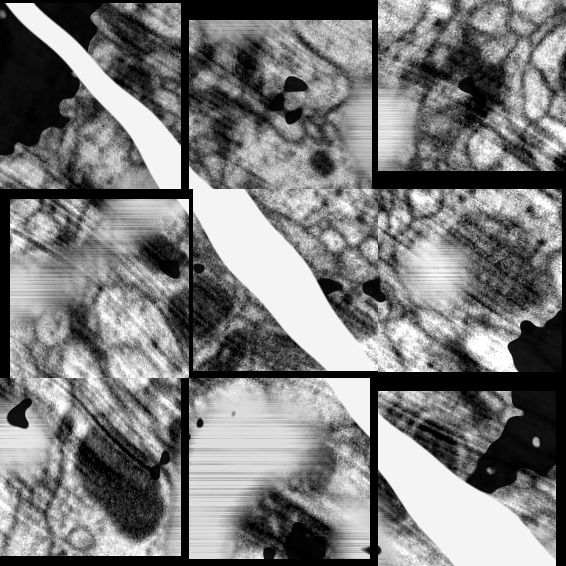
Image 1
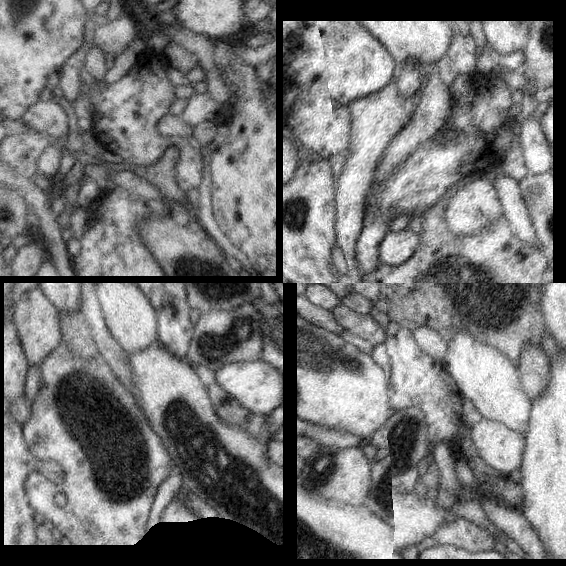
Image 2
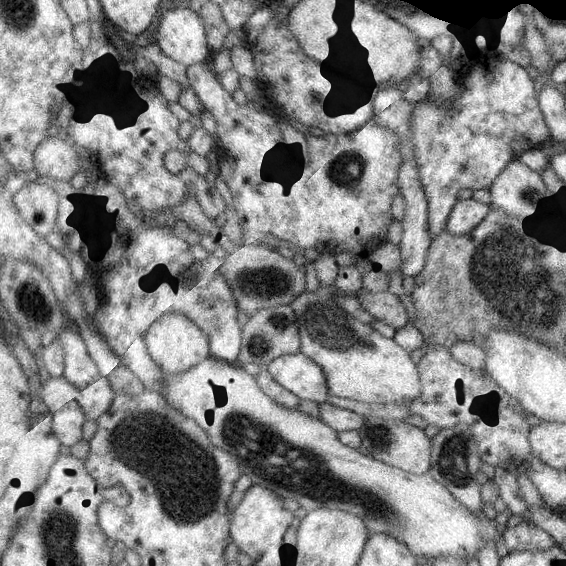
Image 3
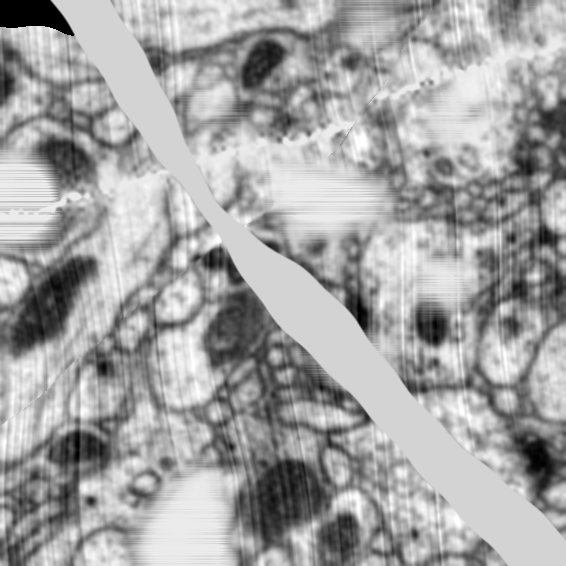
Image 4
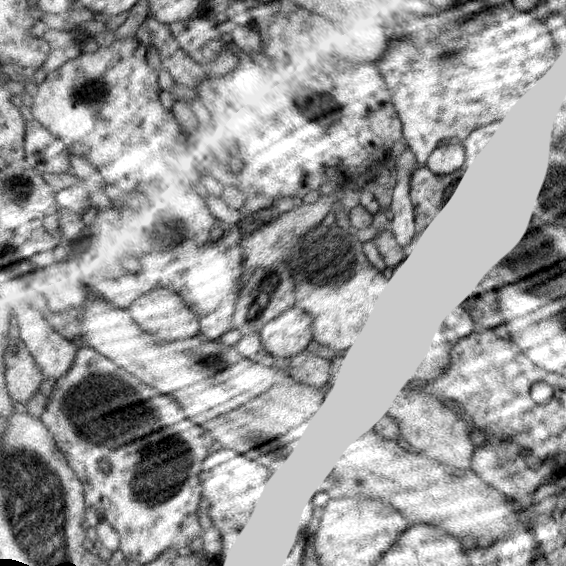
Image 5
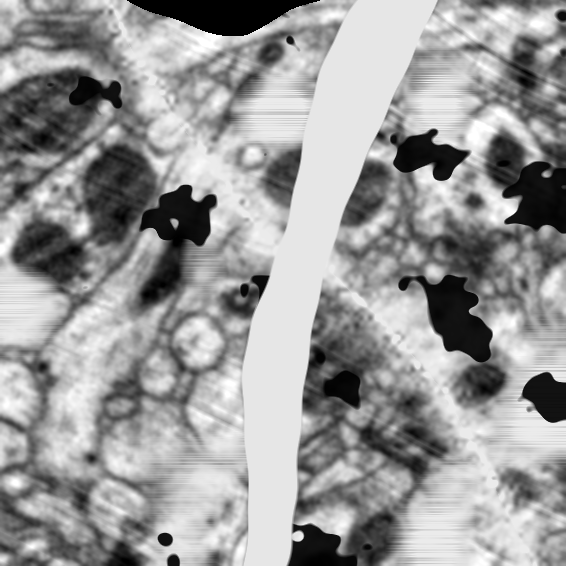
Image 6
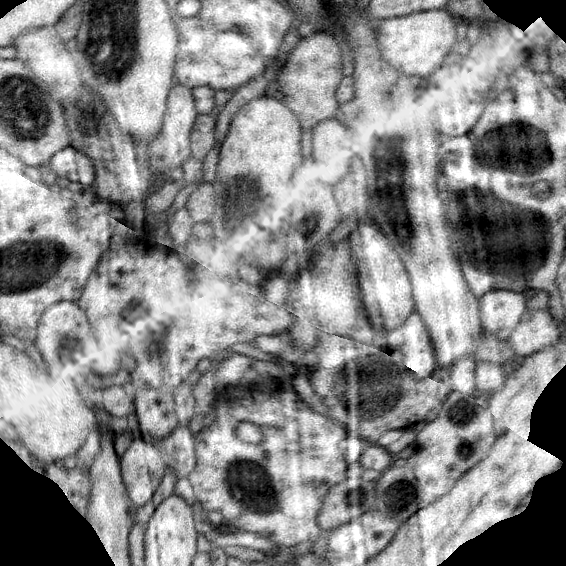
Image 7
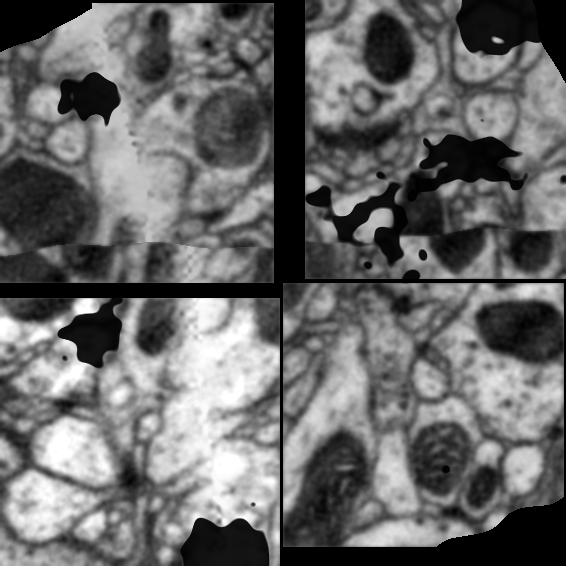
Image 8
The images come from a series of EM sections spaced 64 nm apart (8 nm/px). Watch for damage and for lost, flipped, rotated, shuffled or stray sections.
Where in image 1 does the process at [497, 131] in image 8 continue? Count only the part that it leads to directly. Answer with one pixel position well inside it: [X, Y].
[173, 13]

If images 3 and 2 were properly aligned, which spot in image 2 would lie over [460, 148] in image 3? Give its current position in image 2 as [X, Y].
[419, 165]

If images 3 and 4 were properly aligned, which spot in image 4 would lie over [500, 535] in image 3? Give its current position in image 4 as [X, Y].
[2, 503]

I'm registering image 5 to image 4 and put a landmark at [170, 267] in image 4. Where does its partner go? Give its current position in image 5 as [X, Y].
[228, 334]

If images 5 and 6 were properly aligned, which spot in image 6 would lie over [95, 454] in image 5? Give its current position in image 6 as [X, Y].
[81, 183]

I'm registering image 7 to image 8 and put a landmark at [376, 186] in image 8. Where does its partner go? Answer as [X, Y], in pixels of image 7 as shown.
[204, 351]

